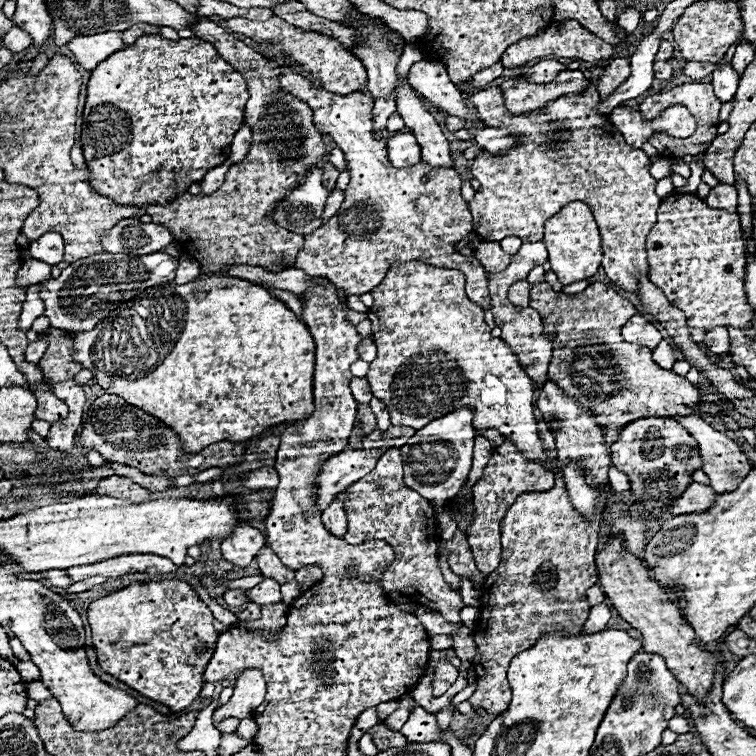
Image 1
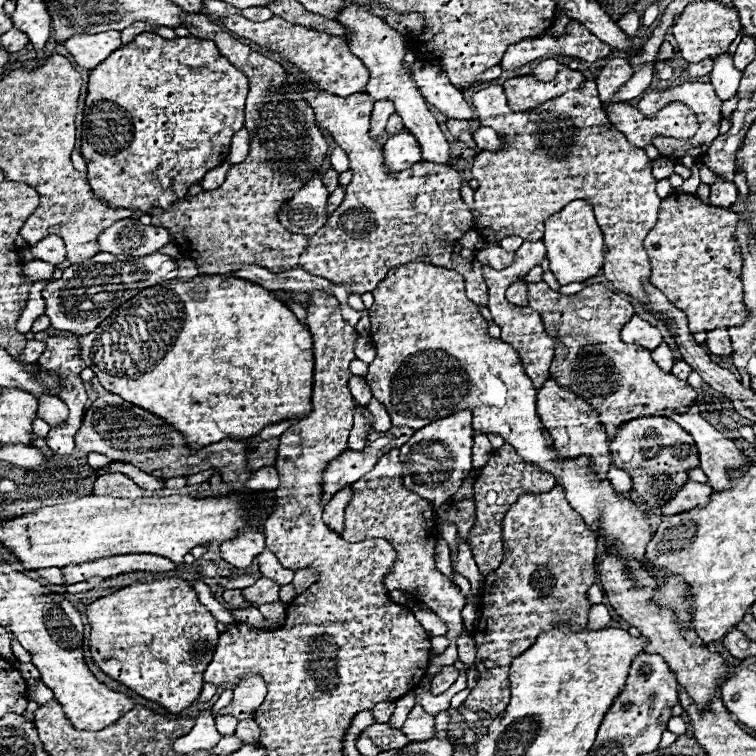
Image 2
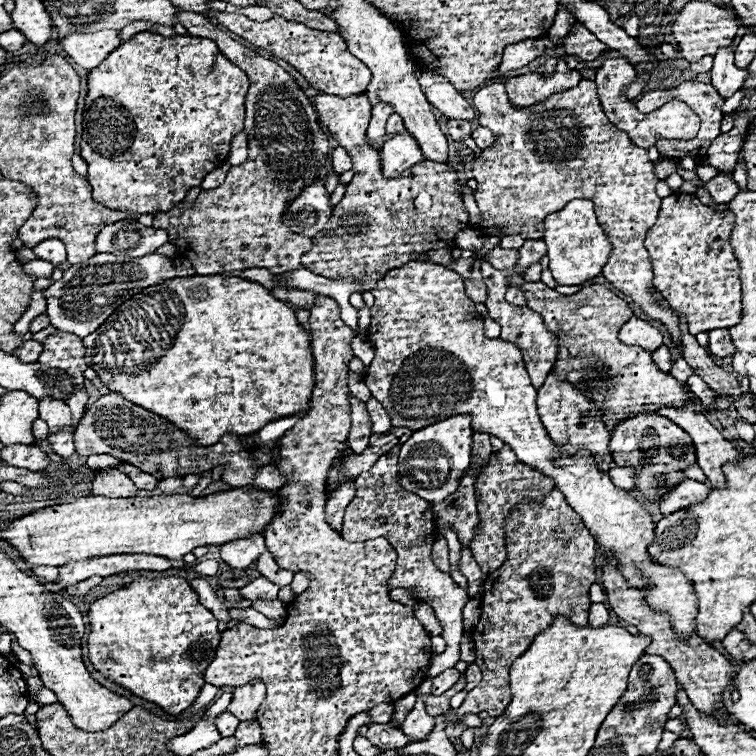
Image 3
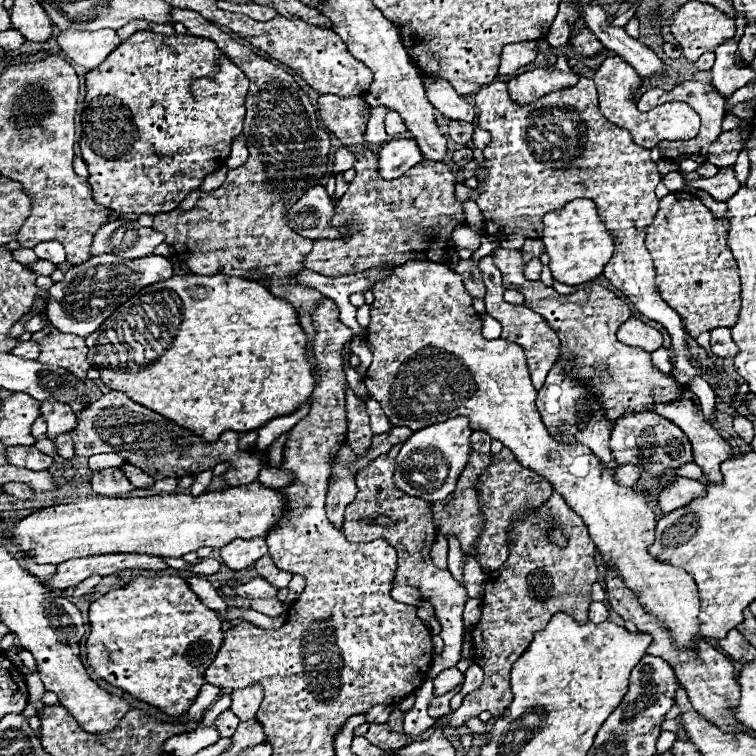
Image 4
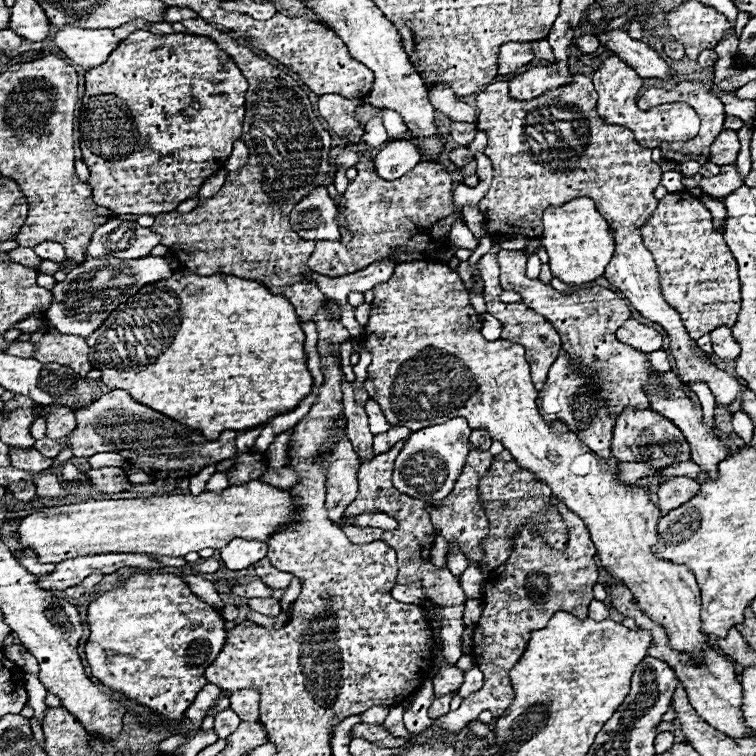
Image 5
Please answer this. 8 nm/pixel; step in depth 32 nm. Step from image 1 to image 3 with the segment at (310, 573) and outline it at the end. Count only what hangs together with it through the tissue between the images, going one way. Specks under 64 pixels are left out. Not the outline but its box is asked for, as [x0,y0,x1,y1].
[292,572,310,600]

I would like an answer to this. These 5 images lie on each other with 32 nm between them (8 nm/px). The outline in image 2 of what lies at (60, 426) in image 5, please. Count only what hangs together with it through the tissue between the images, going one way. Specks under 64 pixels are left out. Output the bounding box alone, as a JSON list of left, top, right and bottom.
[36,394,68,426]

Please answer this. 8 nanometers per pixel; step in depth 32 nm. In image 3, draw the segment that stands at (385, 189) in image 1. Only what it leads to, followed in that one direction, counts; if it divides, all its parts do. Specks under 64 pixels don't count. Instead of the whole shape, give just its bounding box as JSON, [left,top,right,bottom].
[302,92,486,304]

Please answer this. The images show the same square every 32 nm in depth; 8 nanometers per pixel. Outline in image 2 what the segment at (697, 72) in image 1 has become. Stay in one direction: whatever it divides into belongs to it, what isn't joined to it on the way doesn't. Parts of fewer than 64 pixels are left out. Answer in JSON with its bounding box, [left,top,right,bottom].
[686,60,712,78]

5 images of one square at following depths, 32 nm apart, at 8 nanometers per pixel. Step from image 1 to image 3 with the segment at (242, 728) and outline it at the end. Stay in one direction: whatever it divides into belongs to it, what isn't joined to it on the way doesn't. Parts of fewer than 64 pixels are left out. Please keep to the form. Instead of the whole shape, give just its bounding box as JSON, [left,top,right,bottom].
[234,720,262,748]

